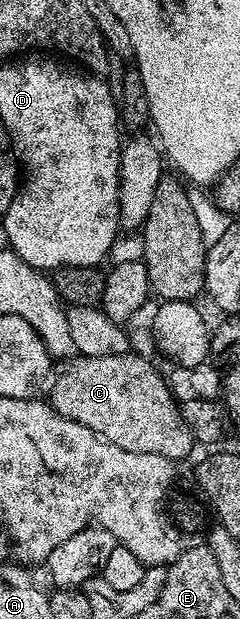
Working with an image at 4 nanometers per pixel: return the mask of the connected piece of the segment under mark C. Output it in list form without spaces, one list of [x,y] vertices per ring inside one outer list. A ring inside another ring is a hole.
[[[133,352],[110,357],[71,356],[61,362],[62,370],[50,389],[48,404],[62,417],[88,427],[124,451],[160,455],[178,463],[190,451],[192,436],[182,421],[179,402],[167,378],[161,377]]]

